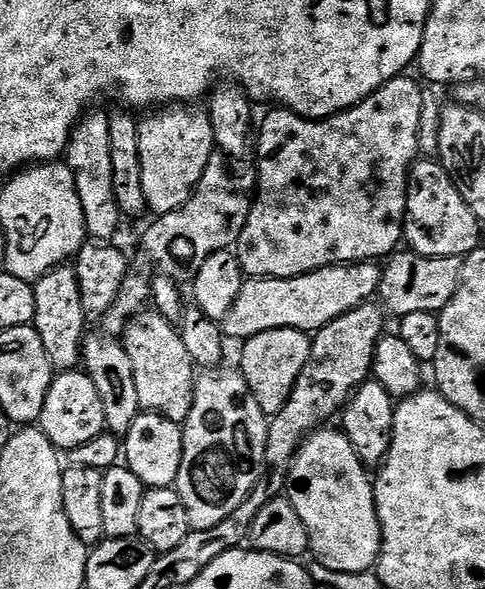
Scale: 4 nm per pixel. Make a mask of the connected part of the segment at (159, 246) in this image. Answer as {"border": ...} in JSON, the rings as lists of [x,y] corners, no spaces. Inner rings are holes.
{"border":[[[213,155],[205,167],[205,175],[189,200],[173,211],[156,216],[155,222],[143,237],[143,253],[159,265],[158,272],[171,277],[177,283],[190,278],[213,255],[222,249],[230,250],[238,242],[241,231],[251,210],[253,190],[257,181],[254,176],[238,177],[227,173],[224,158]]]}

